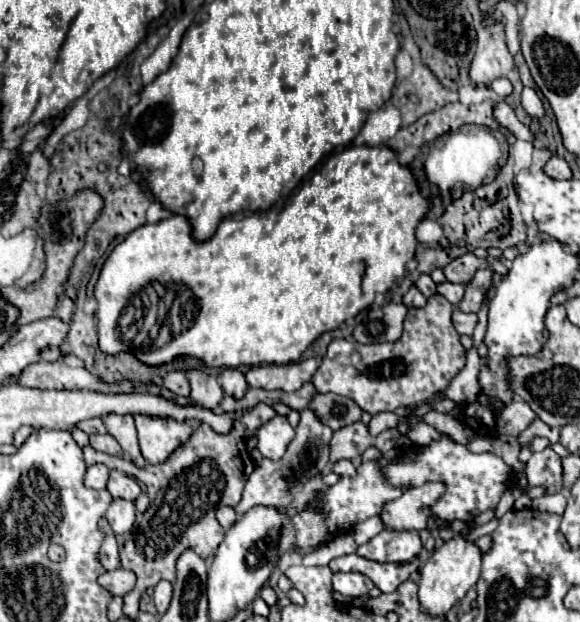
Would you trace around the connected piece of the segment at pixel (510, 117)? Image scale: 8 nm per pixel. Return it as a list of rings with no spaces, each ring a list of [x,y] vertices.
[[[498,99],[496,105],[494,105],[494,119],[500,123],[500,127],[508,129],[516,139],[532,141],[532,133],[528,131],[528,127],[524,127],[524,125],[518,121],[514,109],[512,109],[508,103],[504,103],[502,99]]]

